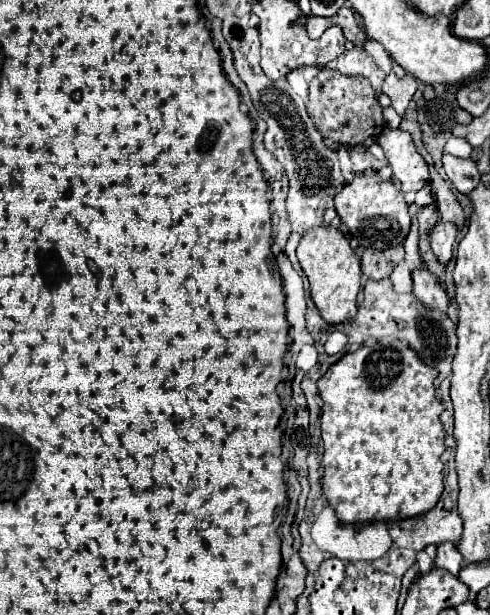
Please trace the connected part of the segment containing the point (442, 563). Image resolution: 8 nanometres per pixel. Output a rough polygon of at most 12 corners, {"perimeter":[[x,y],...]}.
{"perimeter":[[439,545],[435,565],[459,577],[463,557],[455,545]]}

